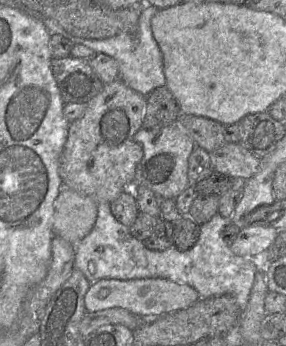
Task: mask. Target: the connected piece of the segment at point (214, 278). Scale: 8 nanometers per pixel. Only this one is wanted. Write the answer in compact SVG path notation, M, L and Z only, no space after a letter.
M110 203L97 204L97 217L91 231L75 245L74 268L80 270L89 284L101 279L132 280L144 278L164 278L178 284L193 287L200 298L208 298L224 294L233 295L240 312L243 312L249 301L250 293L255 281L255 275L260 270L260 259L238 256L233 253L223 239L223 230L228 220L219 213L215 214L207 223L200 226L200 236L196 244L189 250L181 251L174 245L163 251L147 249L143 242L134 238L129 228L119 223L112 215Z

